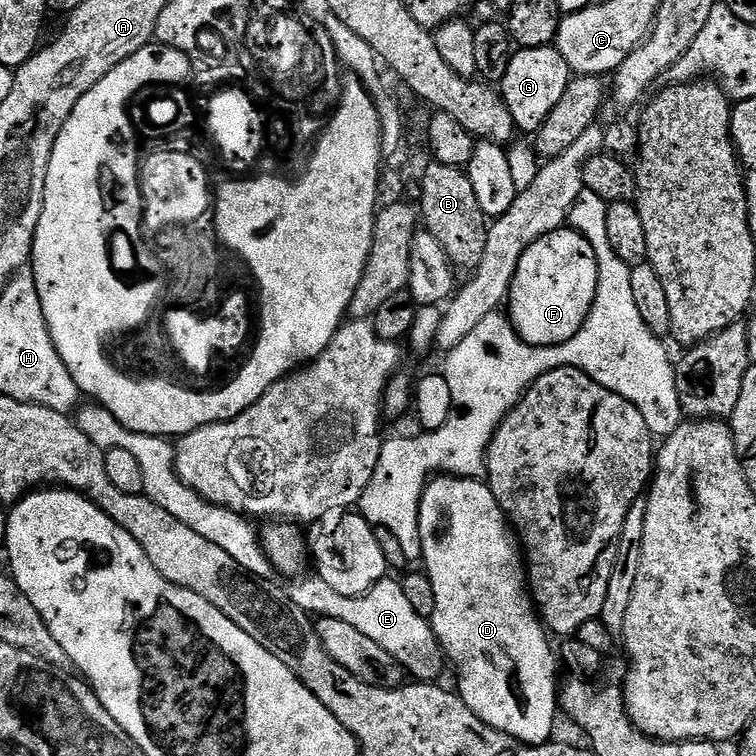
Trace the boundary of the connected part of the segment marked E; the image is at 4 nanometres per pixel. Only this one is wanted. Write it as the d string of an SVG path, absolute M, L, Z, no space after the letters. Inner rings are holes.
M312 574L309 580L300 578L290 588L290 599L306 613L315 614L320 618L341 620L354 626L370 642L378 642L386 654L390 654L404 667L409 677L420 682L436 682L446 668L446 657L436 639L436 632L431 626L429 617L418 614L409 600L403 583L399 579L385 578L380 580L363 596L344 597L336 593L323 581L322 577Z

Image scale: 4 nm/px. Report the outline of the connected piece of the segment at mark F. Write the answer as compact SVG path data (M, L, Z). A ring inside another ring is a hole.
M565 226L538 238L522 254L508 291L506 315L527 344L554 346L578 334L594 306L597 290L598 262L594 246L586 242L581 232Z

